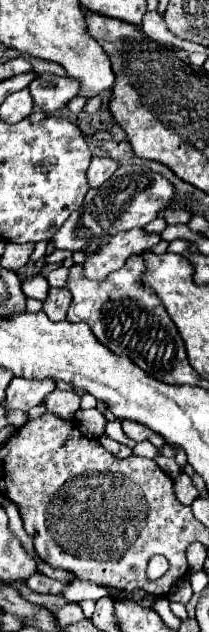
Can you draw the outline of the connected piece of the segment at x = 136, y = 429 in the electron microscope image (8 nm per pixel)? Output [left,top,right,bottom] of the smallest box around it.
[122,420,164,448]

